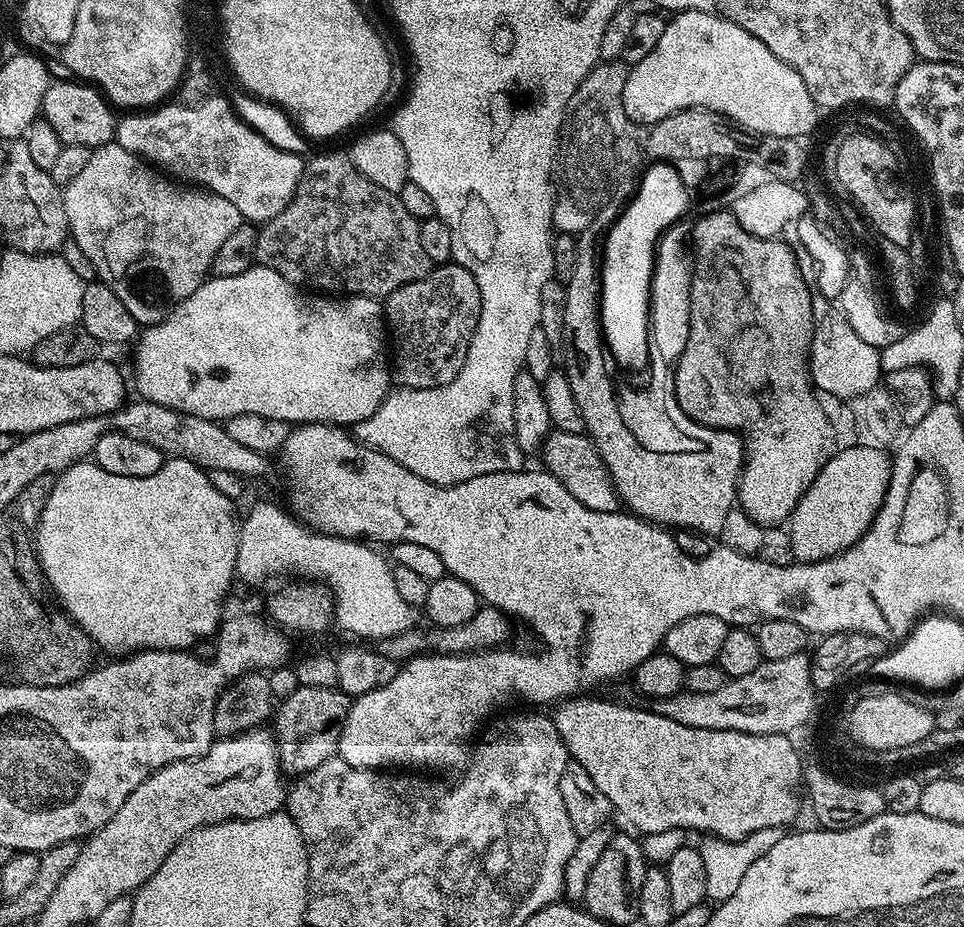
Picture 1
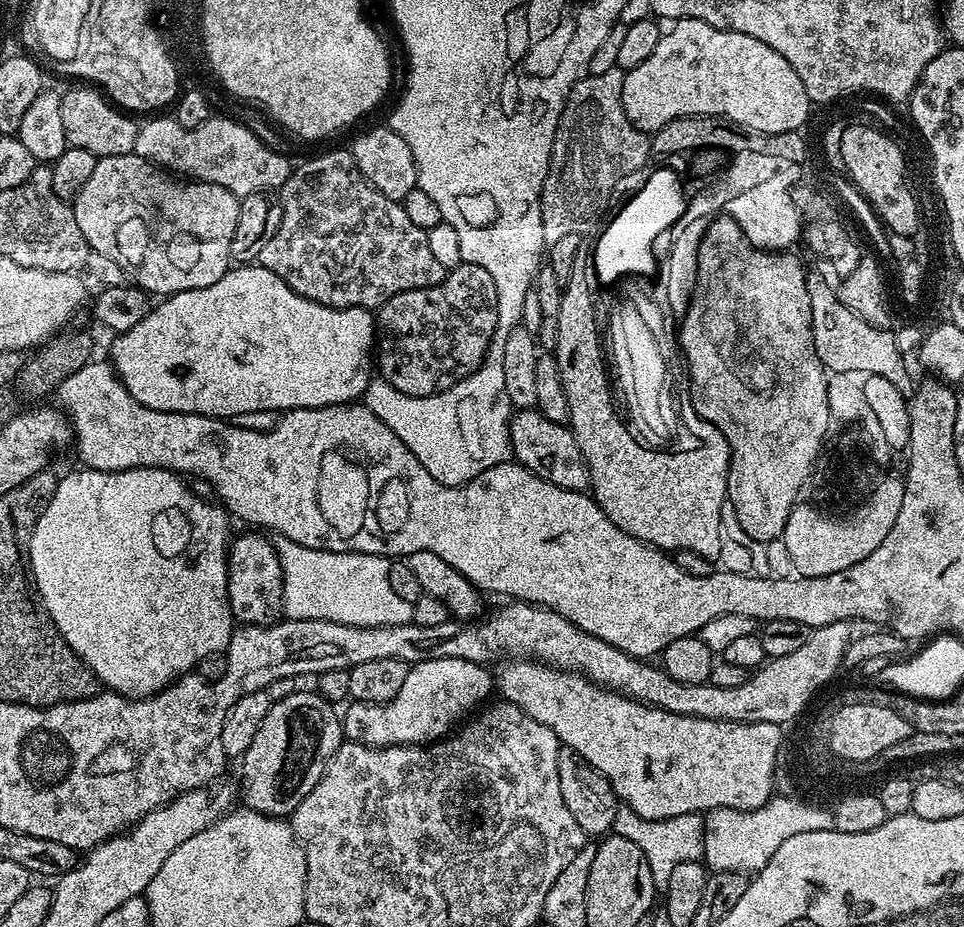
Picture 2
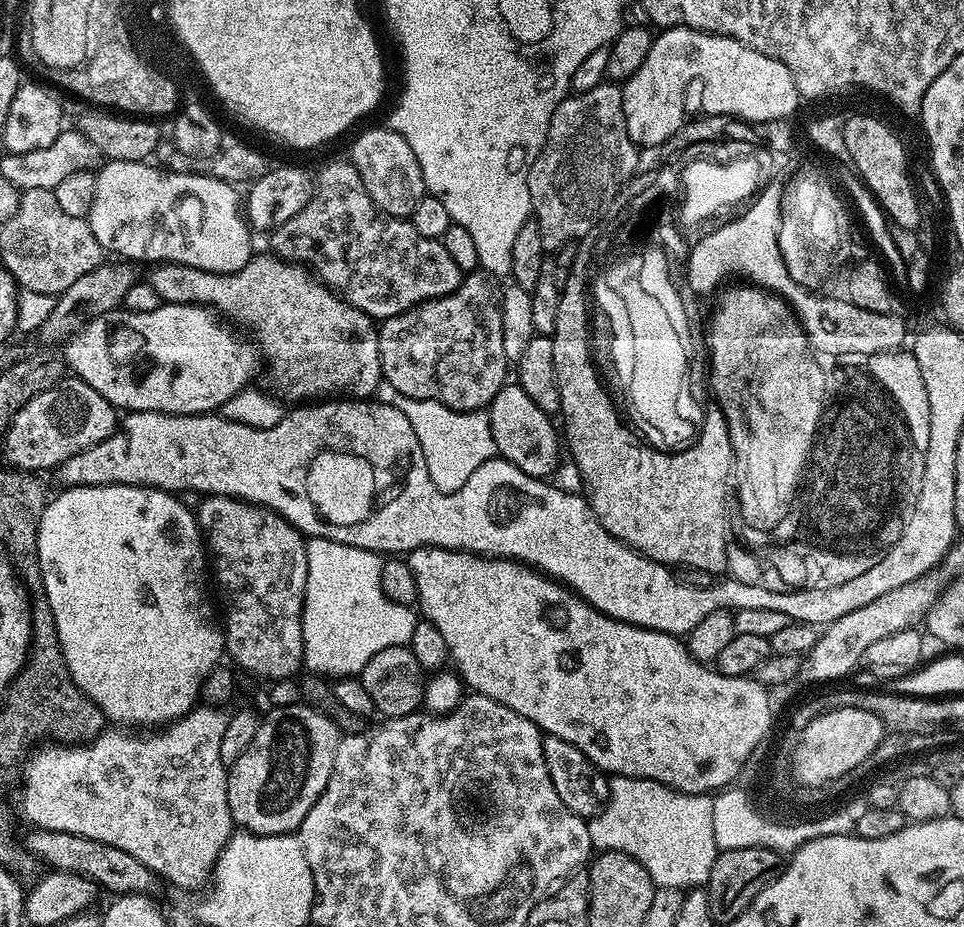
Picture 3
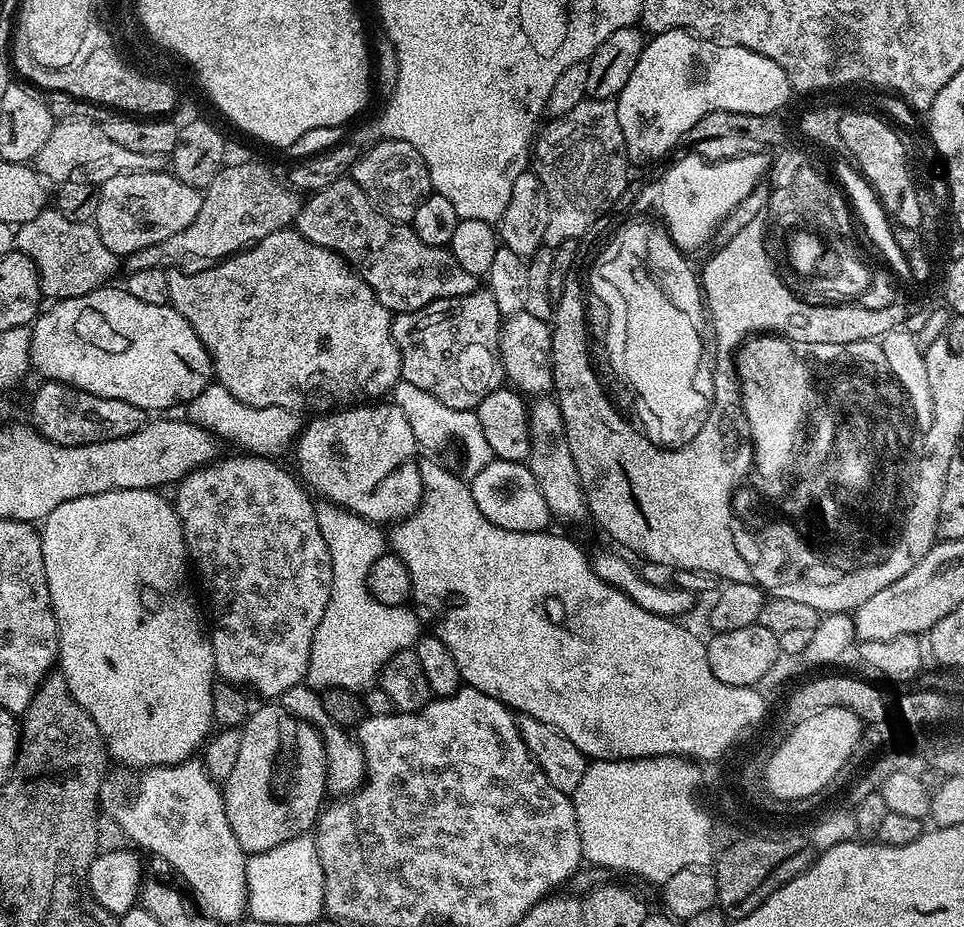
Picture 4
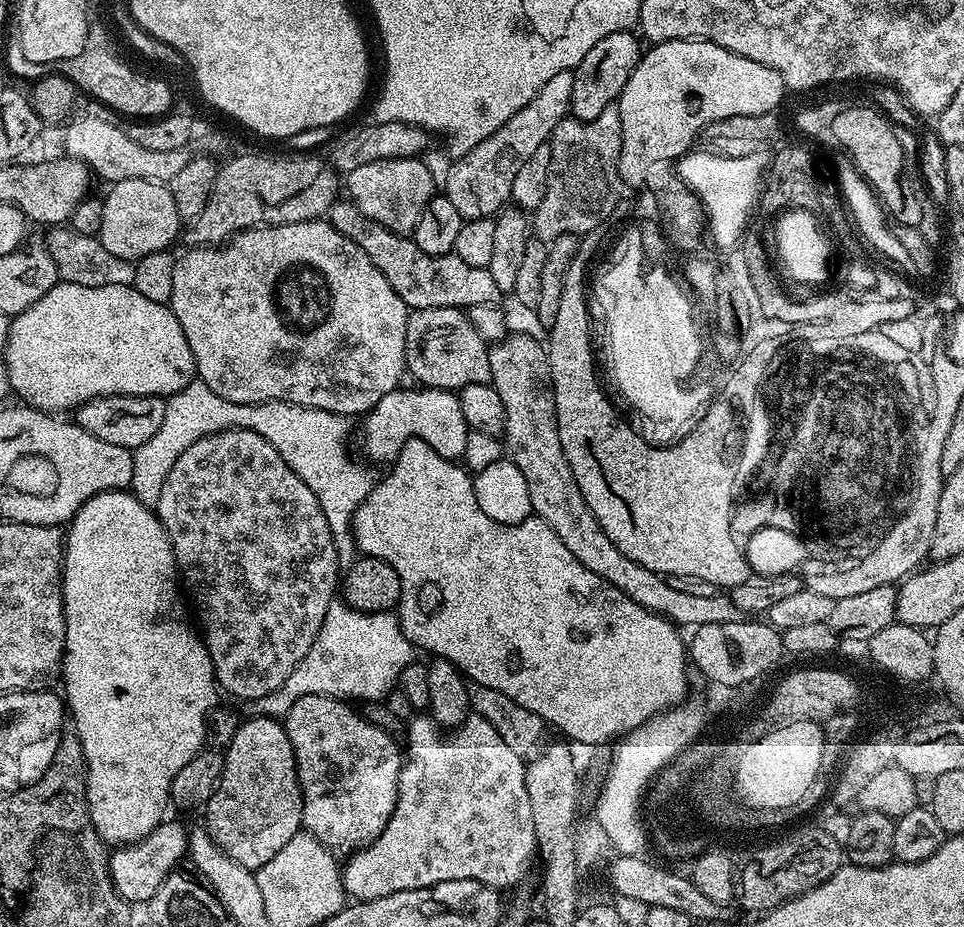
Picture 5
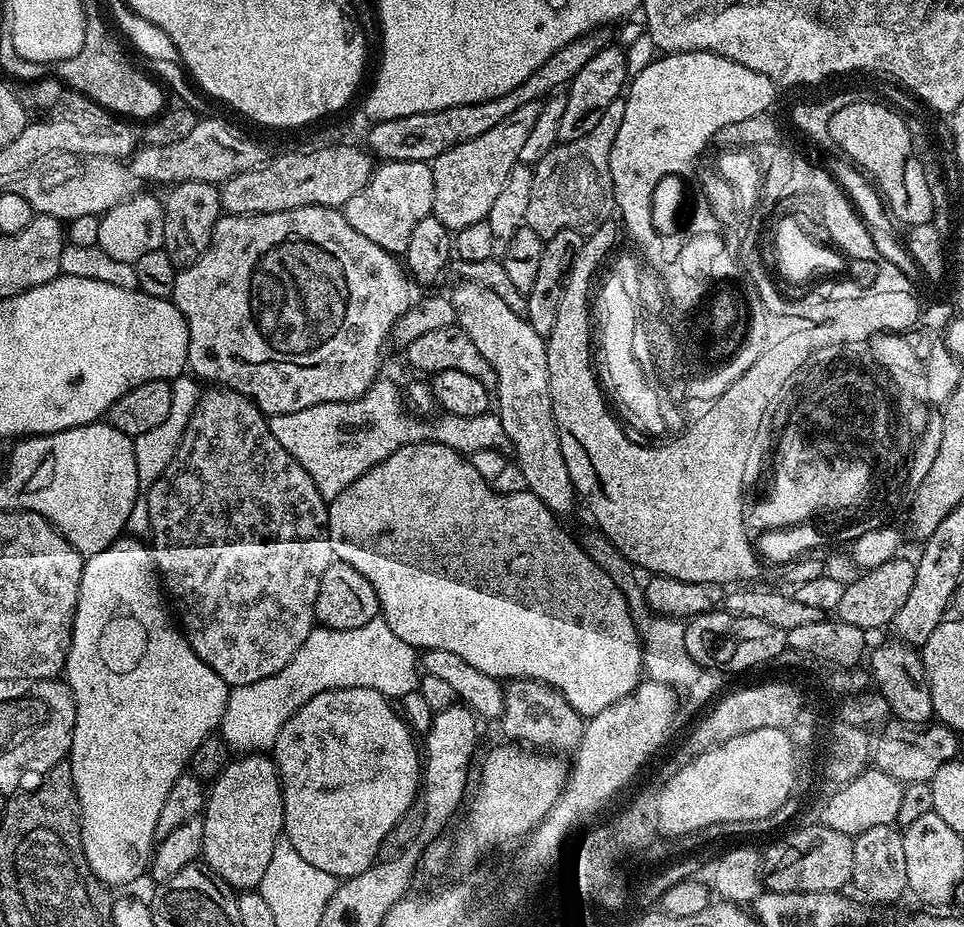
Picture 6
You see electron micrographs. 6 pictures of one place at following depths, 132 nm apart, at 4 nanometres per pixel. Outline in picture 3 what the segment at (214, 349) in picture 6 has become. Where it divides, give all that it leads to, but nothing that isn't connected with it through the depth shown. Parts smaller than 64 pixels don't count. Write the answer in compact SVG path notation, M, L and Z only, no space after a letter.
M271 254L253 255L242 270L230 274L163 262L153 268L156 269L146 276L146 283L158 290L163 303L199 304L219 314L225 321L233 325L245 324L252 331L251 339L259 355L268 359L268 380L276 387L275 395L281 401L316 402L333 394L340 398L368 398L380 387L380 347L372 317L321 284L309 269Z

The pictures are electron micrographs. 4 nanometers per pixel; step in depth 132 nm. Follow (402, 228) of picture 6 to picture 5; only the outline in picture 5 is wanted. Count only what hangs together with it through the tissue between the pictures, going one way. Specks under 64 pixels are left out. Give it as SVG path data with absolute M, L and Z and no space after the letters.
M386 158L382 162L369 162L366 166L358 166L358 170L350 170L346 174L346 196L353 204L366 214L366 218L374 218L378 226L386 226L386 230L397 232L400 236L411 234L418 226L418 218L422 218L422 210L437 195L438 180L432 177L430 169L424 165L423 159Z

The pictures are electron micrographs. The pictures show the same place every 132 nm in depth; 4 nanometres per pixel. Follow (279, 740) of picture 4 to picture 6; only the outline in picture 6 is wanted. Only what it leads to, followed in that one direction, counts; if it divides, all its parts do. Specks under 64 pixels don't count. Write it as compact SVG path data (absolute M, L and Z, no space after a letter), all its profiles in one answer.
M240 754L229 759L228 765L217 774L215 780L211 781L210 787L207 789L202 819L204 831L200 833L200 847L202 849L202 860L208 871L214 873L219 880L223 880L233 890L259 889L262 874L266 874L266 865L270 863L270 854L274 854L274 846L278 843L278 837L284 831L284 795L280 785L280 771L276 769L275 759L268 754Z

